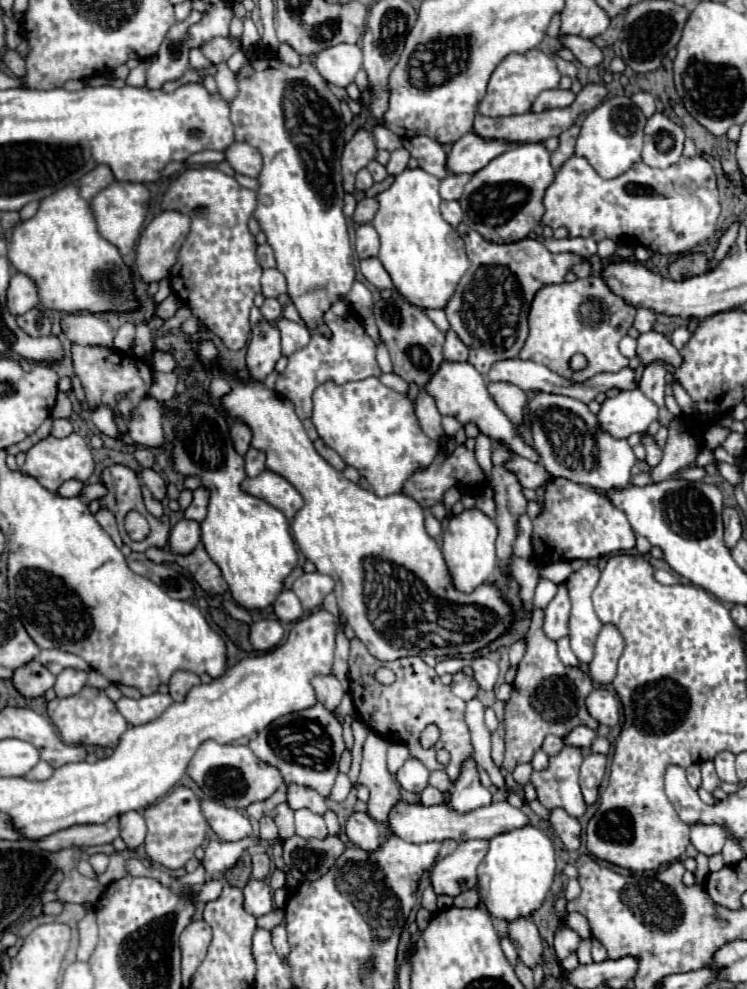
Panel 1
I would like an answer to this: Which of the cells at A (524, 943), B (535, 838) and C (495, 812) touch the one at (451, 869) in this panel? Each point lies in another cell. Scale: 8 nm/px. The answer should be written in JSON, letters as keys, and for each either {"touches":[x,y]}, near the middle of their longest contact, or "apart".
{"A":"apart","B":{"touches":[481,862]},"C":{"touches":[473,838]}}

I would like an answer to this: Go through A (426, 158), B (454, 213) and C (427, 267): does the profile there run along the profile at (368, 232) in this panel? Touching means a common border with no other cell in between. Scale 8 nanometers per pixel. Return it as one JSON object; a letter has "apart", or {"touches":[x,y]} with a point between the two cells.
{"A":"apart","B":"apart","C":{"touches":[378,238]}}

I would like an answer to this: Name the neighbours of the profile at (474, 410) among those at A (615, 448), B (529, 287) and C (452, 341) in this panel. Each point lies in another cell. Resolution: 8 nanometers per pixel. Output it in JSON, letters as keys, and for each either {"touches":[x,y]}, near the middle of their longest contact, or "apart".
{"A":{"touches":[534,449]},"B":{"touches":[476,369]},"C":{"touches":[455,361]}}

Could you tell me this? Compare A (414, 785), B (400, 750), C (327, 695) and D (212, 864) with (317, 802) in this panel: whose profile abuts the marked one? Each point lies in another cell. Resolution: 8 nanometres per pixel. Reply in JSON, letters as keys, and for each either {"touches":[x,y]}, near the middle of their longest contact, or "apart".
{"A":"apart","B":"apart","C":"apart","D":"apart"}

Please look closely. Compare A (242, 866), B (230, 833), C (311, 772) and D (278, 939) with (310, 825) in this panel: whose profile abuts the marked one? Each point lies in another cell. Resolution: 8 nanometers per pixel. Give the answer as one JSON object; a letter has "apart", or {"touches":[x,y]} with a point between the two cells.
{"A":"apart","B":"apart","C":"apart","D":"apart"}

